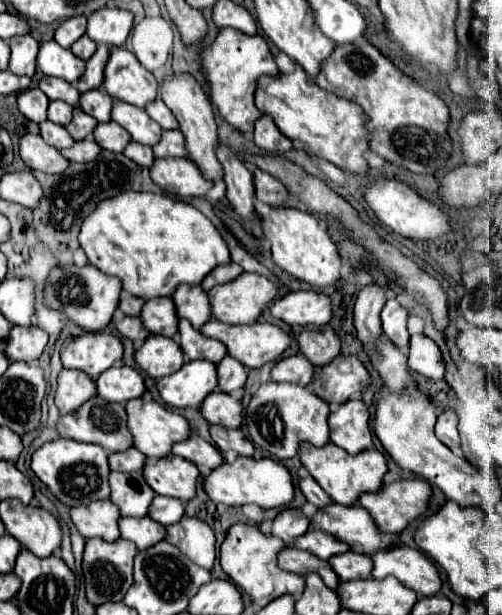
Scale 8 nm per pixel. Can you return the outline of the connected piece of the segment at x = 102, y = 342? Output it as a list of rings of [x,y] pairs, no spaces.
[[[96,332],[78,338],[68,336],[62,344],[60,358],[64,368],[76,368],[96,380],[104,370],[112,368],[122,358],[122,342],[118,336]]]

